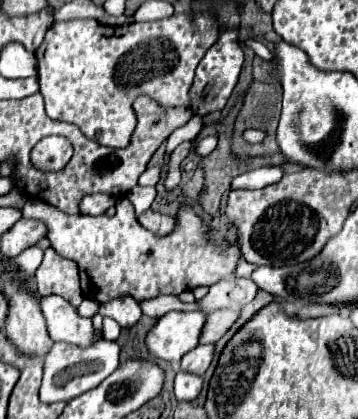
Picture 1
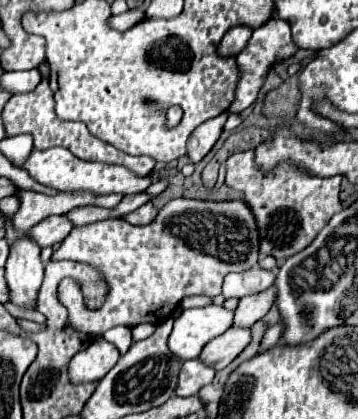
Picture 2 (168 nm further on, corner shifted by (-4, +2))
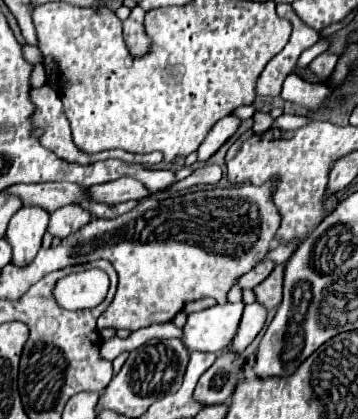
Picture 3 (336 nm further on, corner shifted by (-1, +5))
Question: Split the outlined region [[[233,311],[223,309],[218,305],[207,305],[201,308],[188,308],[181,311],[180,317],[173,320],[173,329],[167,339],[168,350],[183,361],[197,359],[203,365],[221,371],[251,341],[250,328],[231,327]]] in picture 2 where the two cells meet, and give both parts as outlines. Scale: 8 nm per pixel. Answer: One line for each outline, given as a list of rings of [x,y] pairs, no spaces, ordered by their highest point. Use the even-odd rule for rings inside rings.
[[[218,305],[188,308],[173,320],[173,329],[167,339],[168,350],[183,361],[197,359],[212,339],[231,328],[233,311]]]
[[[231,327],[202,348],[197,360],[203,362],[203,365],[212,367],[215,372],[221,371],[245,349],[250,341],[250,328]]]

